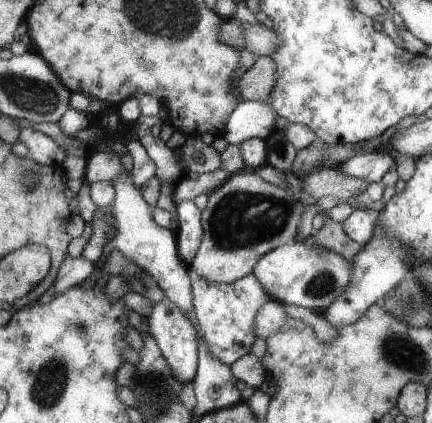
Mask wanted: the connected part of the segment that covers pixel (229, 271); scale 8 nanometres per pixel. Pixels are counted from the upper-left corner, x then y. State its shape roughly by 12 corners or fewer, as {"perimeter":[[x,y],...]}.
{"perimeter":[[251,169],[202,210],[188,270],[237,282],[298,237],[296,193]]}

